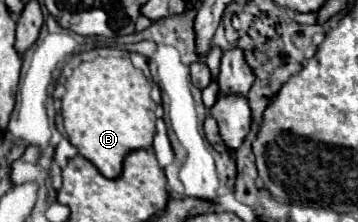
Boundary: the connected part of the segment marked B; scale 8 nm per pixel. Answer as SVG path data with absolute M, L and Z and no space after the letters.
M98 57L90 63L80 63L66 81L66 95L62 97L64 129L78 153L96 165L104 177L116 179L128 153L152 147L156 103L150 91L152 87L144 73L124 57Z

